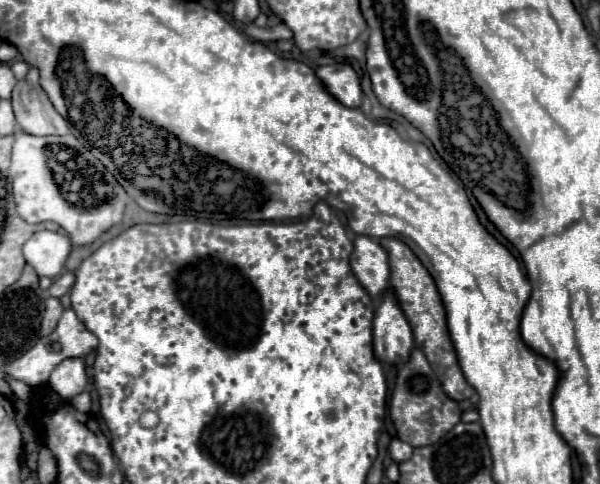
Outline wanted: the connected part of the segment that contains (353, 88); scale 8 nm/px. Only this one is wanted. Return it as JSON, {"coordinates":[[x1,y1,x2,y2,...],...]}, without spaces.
{"coordinates":[[349,64,321,66,317,68,317,76,341,104,349,108,361,106,361,98,363,98,361,78]]}

